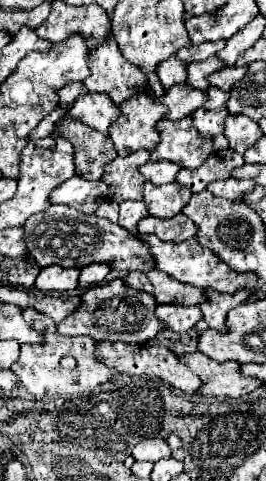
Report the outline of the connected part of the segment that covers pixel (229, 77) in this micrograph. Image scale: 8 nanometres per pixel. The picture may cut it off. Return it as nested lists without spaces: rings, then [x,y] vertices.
[[[230,66],[230,68],[222,68],[222,70],[218,70],[218,72],[214,72],[214,74],[210,74],[210,78],[208,78],[208,82],[210,82],[210,86],[218,86],[220,90],[226,90],[226,92],[230,92],[232,90],[232,86],[246,74],[246,66],[242,66],[242,68],[238,68],[238,66]]]

